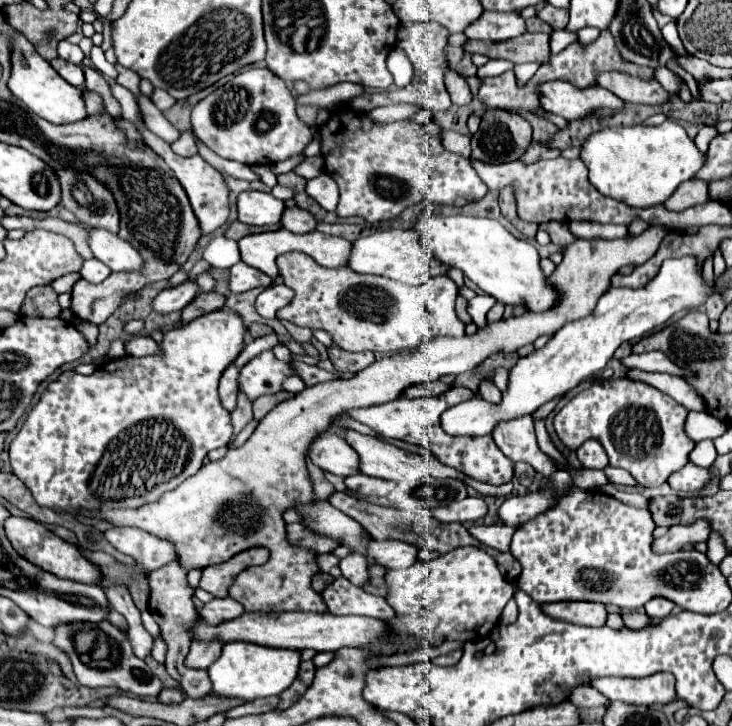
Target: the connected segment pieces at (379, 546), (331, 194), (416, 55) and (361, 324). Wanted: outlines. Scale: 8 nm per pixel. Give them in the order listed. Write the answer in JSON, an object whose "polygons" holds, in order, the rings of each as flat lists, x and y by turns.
{"polygons":[[[370,540,366,544,366,552,374,564,384,566,386,570,408,568,418,560,418,548,398,540,386,540,386,542]],[[322,172,320,176,308,180,306,190,324,210,330,210,330,212,336,210,336,204,338,204,338,184,326,172]],[[412,22,408,26,400,26,400,34,396,38,396,46,402,48,408,56,408,60,414,66,414,78,412,82,402,88,402,90,380,90,380,92,364,92,362,96,356,96,352,100,348,100,348,108,356,110,356,112,368,112,376,106,390,106,390,104,416,104,424,110,430,112,438,112,438,110,448,110,452,106,448,90,446,90,446,82,444,76,450,68,448,60,446,60,446,46,448,46,448,36,450,32,444,30,444,26,440,24,432,24,432,22]],[[288,252,276,262,284,284,294,290,294,298,276,312,276,318,306,326,310,330,326,330,332,336,334,344,346,352,404,352,414,350,436,336,464,336,464,322,454,312,458,286,448,276,430,278,422,286,408,286,384,276,356,274,346,266,324,268,300,252]]]}

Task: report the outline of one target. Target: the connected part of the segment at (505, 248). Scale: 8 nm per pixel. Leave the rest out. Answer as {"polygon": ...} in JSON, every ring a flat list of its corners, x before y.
{"polygon":[[422,210,414,230,420,234,420,244,438,262,458,268,480,290,494,296,502,304,524,304,530,310,548,310,558,304,560,296,546,282,540,270,538,252,526,240,512,236,500,222,478,216,438,216,432,210]]}

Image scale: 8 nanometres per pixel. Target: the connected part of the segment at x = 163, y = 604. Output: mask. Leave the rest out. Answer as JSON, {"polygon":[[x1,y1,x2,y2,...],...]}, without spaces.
{"polygon":[[176,560,170,562,168,566,164,566,164,570,156,570,156,574,148,574,150,580,150,612,154,616,154,620,158,622,160,630,162,630,162,638,168,646,168,654,166,654,166,670,168,674,182,686,182,690,186,692,188,698,204,698,208,694,212,694,212,682,208,678,206,670,196,670,196,668,188,668,184,664,190,644,192,644,192,626,198,622,198,612,192,604,192,594,194,590,186,584,186,574,184,570,180,570,180,566,176,566]]}

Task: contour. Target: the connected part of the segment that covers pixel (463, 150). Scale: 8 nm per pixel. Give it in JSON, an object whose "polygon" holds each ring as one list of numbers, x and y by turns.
{"polygon":[[442,130,440,132,440,142,448,152,460,154,464,158,470,158,470,138,464,134,458,134,454,130]]}

